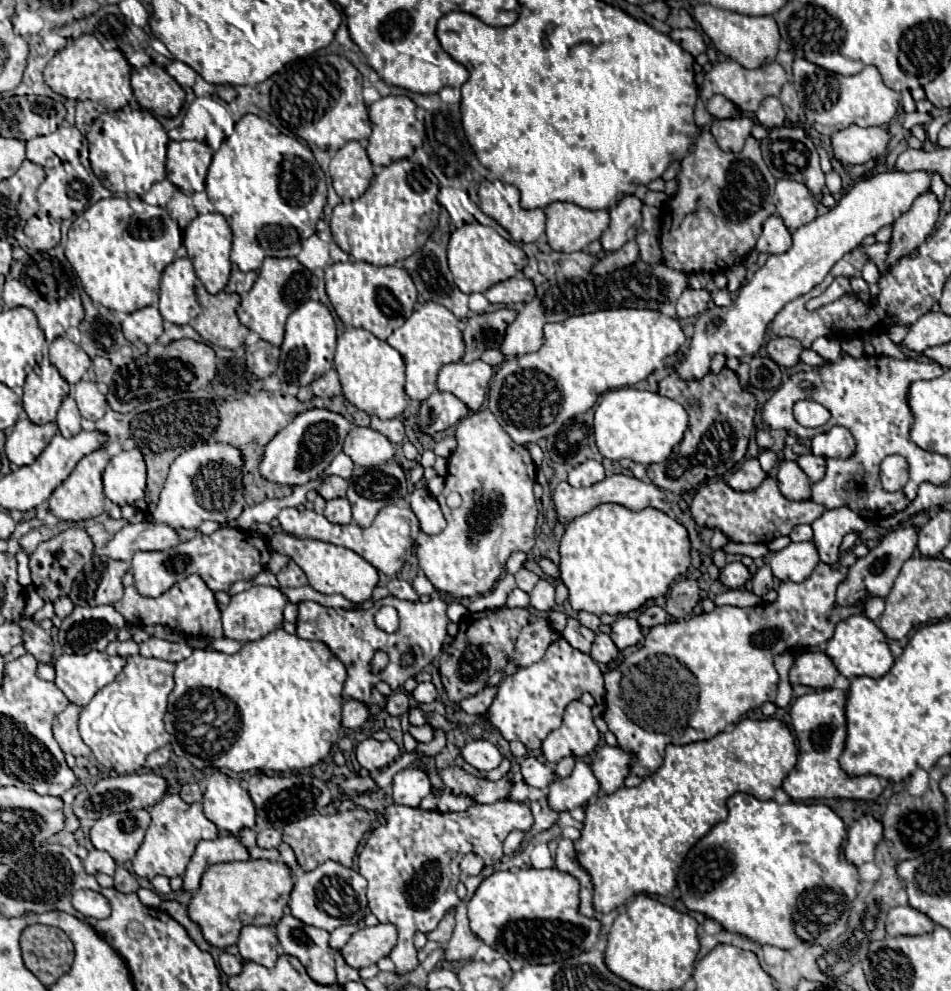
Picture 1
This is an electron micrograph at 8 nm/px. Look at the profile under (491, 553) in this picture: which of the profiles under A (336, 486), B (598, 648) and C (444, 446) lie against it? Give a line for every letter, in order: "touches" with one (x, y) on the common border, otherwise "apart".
A: apart
B: apart
C: touches (455, 446)

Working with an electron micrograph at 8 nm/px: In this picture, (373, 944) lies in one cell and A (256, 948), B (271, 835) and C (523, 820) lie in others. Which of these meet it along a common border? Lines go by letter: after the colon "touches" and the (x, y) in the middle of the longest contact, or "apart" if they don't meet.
A: apart
B: apart
C: touches (396, 934)

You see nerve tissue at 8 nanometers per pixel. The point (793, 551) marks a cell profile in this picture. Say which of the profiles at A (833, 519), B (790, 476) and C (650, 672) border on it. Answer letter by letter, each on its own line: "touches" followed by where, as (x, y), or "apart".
A: touches (817, 550)
B: apart
C: touches (804, 579)

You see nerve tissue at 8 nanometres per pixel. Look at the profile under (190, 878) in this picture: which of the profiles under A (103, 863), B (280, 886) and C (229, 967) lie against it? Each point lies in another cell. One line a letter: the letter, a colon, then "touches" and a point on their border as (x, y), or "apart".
A: apart
B: touches (217, 863)
C: apart

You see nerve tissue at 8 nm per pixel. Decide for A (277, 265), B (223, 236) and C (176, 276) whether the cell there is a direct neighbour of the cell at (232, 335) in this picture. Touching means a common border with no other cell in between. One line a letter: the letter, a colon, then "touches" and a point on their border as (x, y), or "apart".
A: touches (239, 318)
B: touches (207, 290)
C: touches (197, 301)

